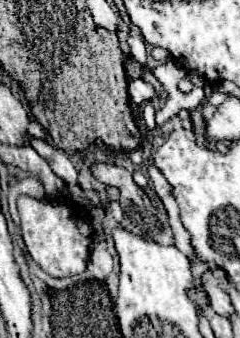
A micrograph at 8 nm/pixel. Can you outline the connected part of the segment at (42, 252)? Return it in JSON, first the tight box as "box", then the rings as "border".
{"box":[17,196,93,278],"border":[[[29,196],[17,198],[17,210],[27,252],[43,268],[43,272],[51,274],[53,278],[67,278],[85,272],[93,232],[85,214],[77,214],[77,210],[67,206],[63,200],[41,202]]]}

